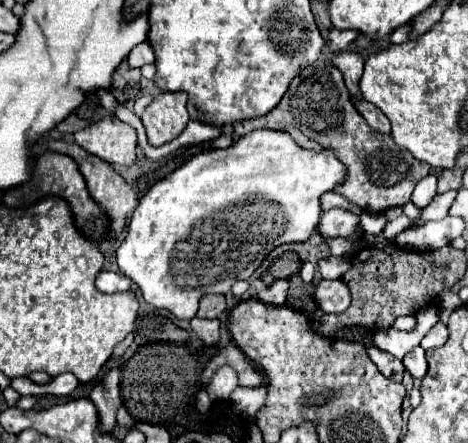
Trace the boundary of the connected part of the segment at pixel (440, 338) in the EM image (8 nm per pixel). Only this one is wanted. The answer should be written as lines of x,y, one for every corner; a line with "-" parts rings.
437,322
437,324
425,334
425,338
423,338
423,342
421,342
421,348
425,348
425,350
439,348
439,346
443,346
443,344
447,342
447,336
449,336
447,326
445,326
443,322

